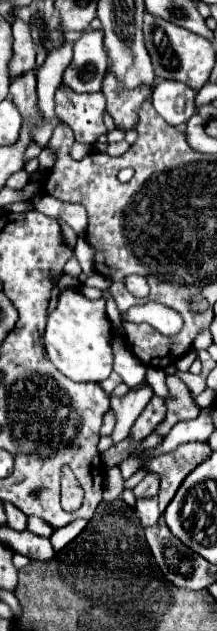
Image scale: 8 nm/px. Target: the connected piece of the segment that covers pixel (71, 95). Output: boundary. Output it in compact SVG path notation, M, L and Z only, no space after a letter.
M59 87L55 93L56 117L70 125L78 143L92 145L106 133L104 127L104 95L100 92L77 94L68 87Z

